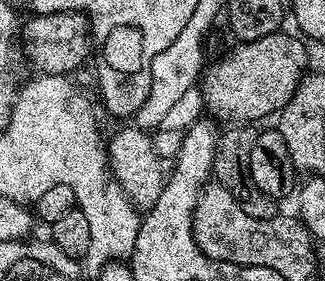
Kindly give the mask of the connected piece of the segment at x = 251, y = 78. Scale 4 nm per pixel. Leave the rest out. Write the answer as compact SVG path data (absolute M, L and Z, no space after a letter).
M288 31L272 32L263 38L234 43L234 48L226 56L221 56L213 65L206 67L203 72L205 82L205 108L210 117L225 122L257 122L264 116L272 117L280 113L283 106L295 94L301 77L306 75L309 64L309 52L305 49L306 41L300 35L288 36Z

